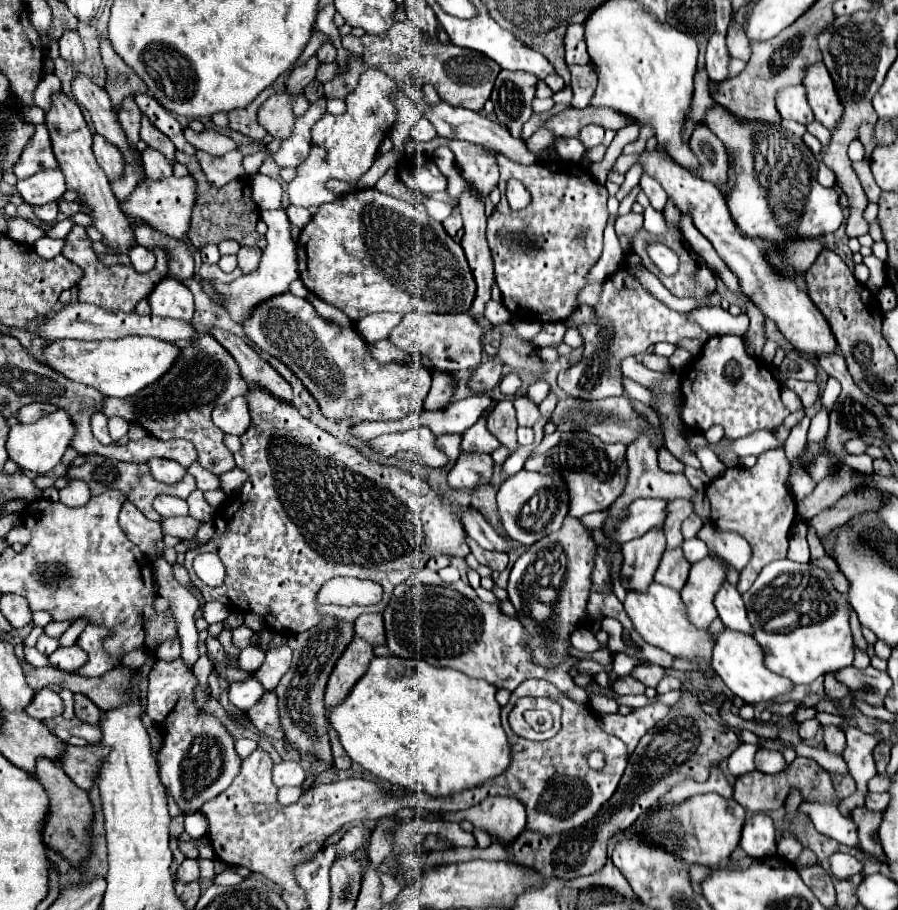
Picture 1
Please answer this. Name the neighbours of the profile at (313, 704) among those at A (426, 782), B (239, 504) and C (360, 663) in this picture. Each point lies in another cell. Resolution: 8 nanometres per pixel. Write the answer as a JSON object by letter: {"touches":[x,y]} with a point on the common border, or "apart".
{"A":{"touches":[326,717]},"B":{"touches":[319,623]},"C":{"touches":[332,670]}}

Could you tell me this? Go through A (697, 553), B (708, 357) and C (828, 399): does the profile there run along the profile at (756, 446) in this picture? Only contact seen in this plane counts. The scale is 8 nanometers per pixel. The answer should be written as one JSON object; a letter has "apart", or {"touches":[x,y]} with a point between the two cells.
{"A":"apart","B":{"touches":[752,433]},"C":"apart"}

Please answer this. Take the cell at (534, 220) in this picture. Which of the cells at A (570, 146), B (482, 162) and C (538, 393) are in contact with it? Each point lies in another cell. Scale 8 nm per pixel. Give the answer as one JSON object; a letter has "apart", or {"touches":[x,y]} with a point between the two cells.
{"A":{"touches":[570,161]},"B":{"touches":[498,169]},"C":"apart"}

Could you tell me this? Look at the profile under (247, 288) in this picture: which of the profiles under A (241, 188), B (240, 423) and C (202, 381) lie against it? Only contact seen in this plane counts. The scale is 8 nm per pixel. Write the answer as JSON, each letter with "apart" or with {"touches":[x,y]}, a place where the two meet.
{"A":{"touches":[266,242]},"B":"apart","C":"apart"}

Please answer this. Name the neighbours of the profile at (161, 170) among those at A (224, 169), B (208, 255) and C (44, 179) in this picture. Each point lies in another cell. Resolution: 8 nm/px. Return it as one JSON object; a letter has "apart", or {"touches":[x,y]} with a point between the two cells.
{"A":"apart","B":"apart","C":"apart"}

